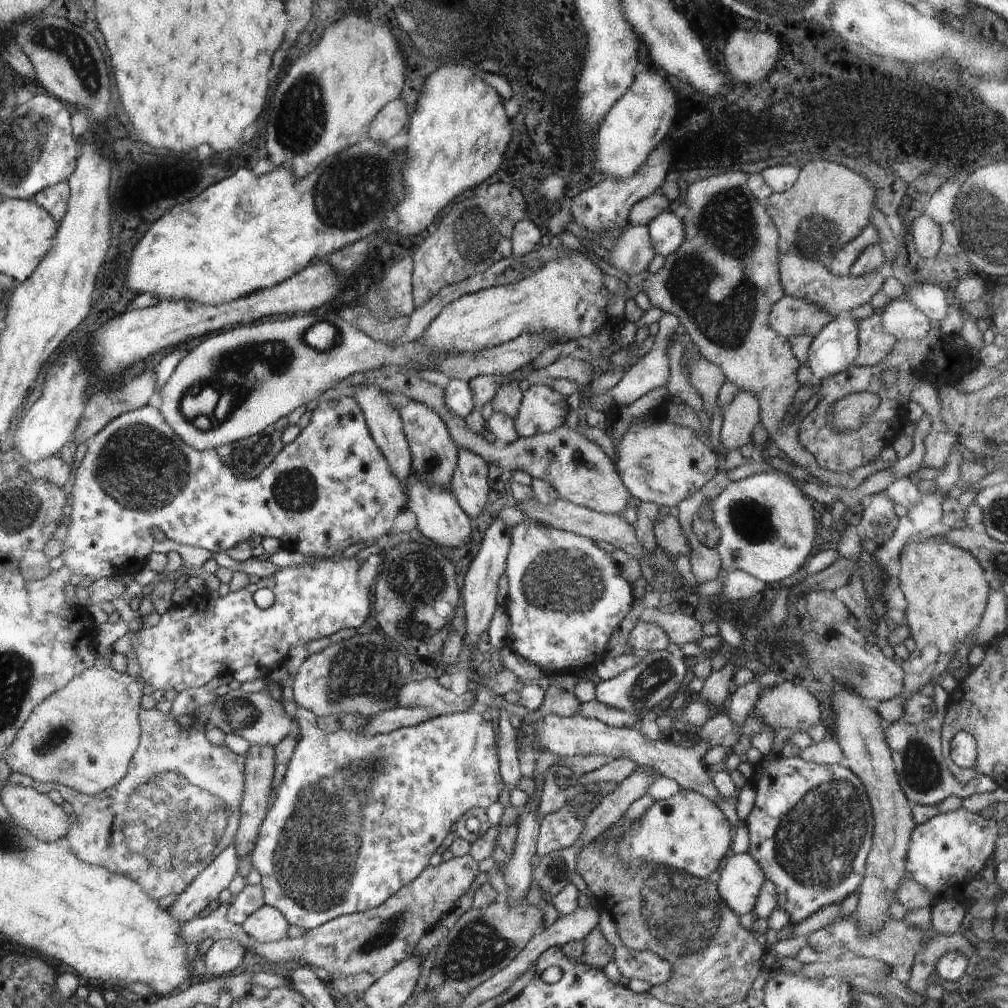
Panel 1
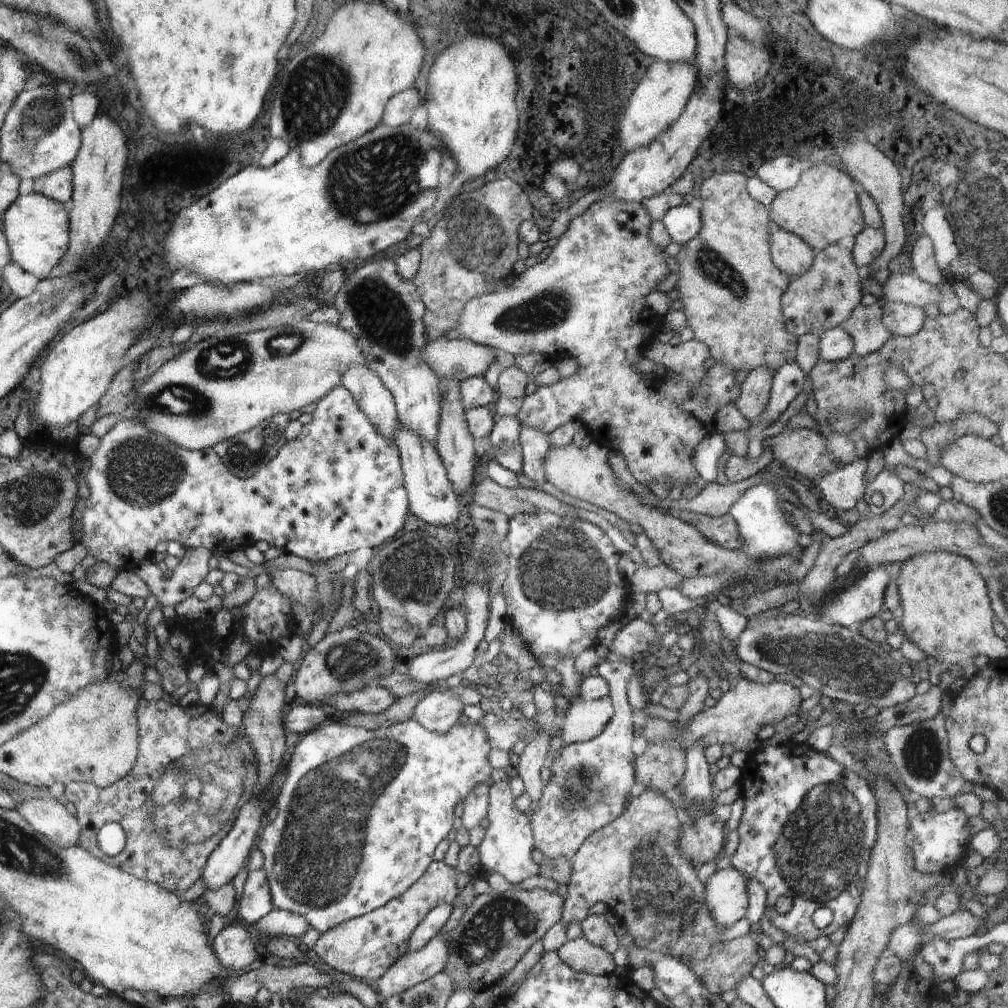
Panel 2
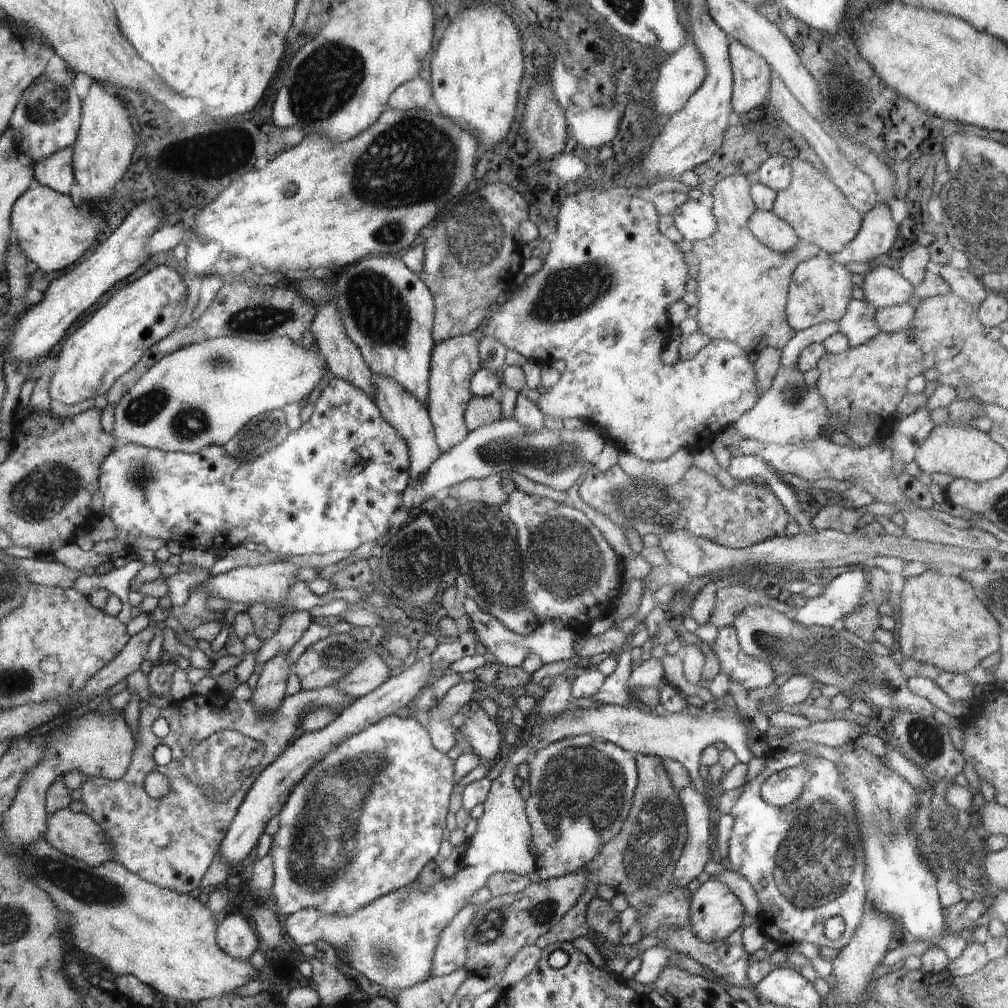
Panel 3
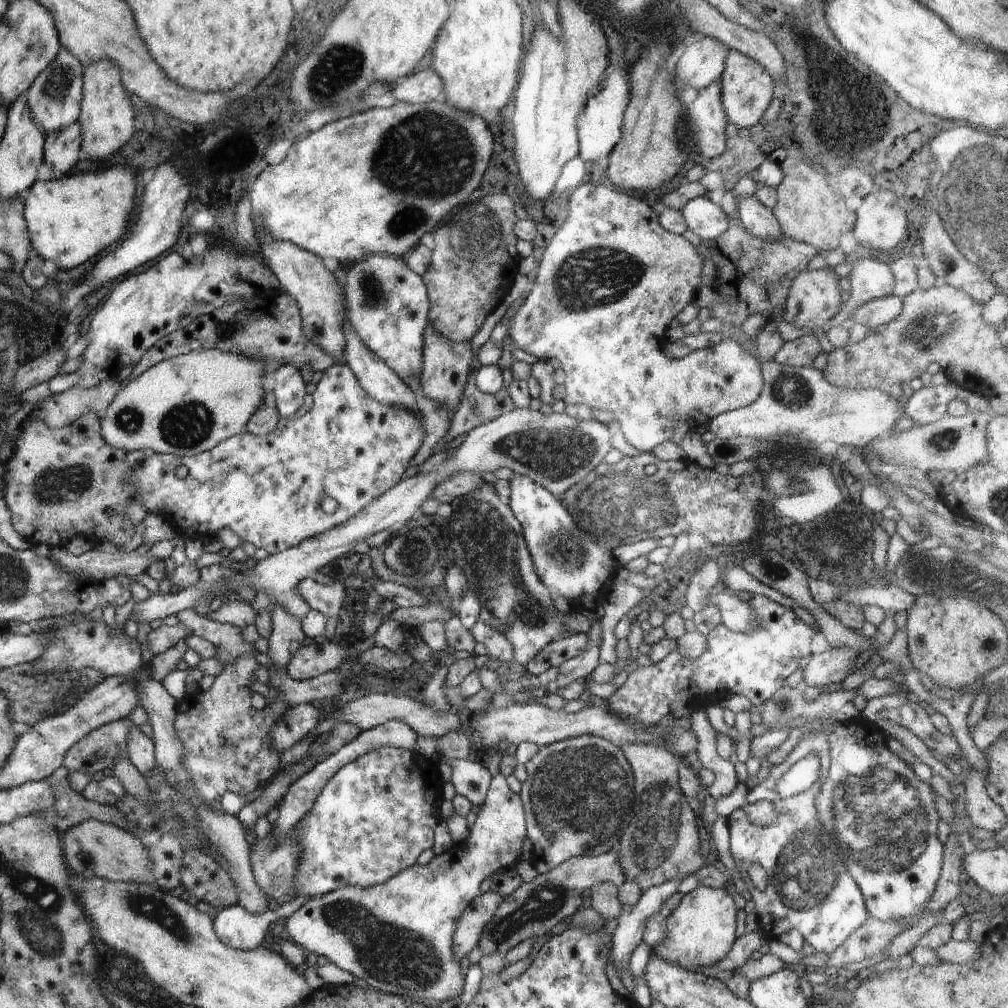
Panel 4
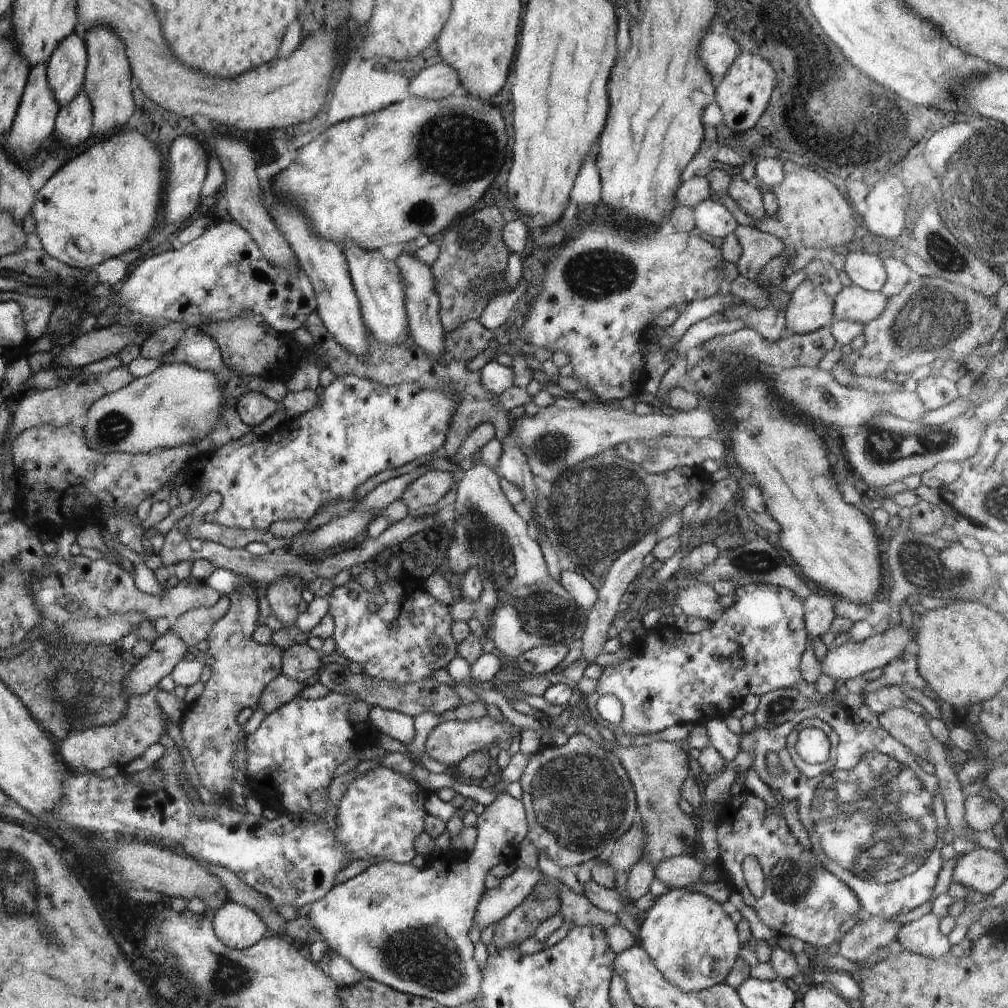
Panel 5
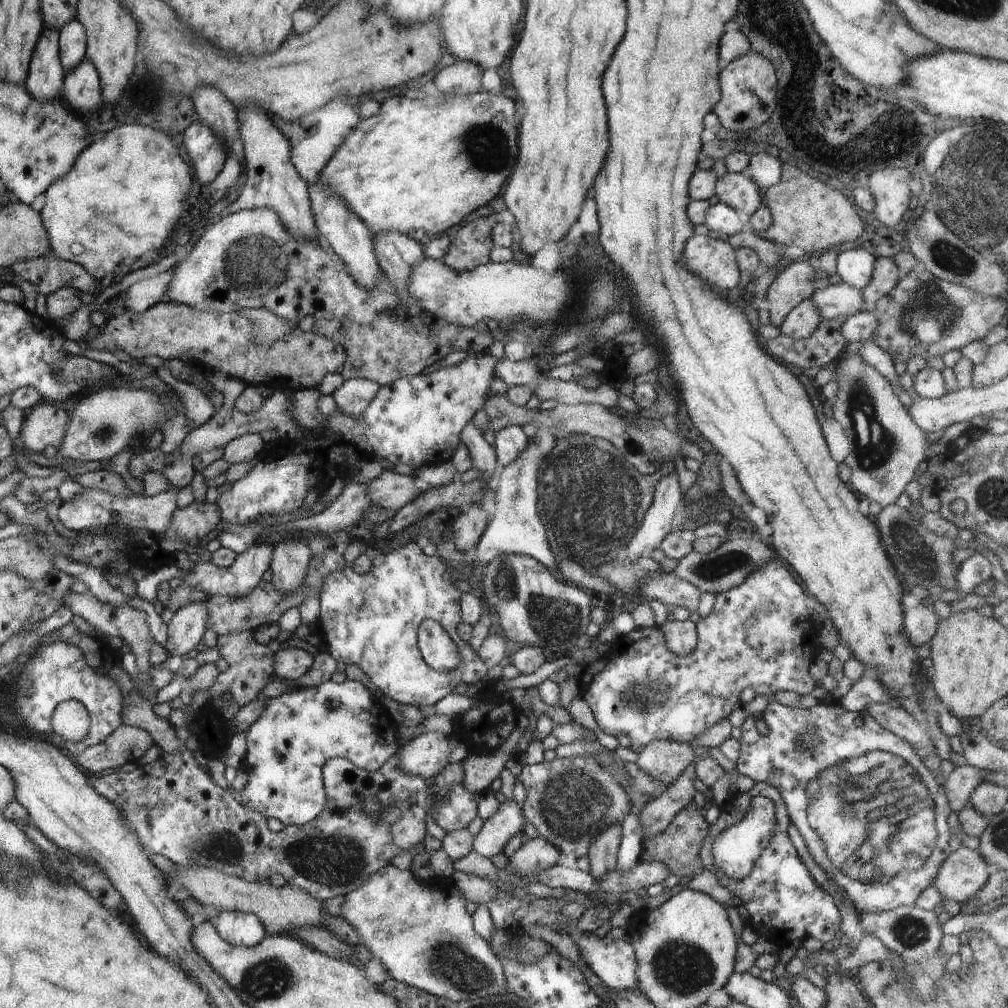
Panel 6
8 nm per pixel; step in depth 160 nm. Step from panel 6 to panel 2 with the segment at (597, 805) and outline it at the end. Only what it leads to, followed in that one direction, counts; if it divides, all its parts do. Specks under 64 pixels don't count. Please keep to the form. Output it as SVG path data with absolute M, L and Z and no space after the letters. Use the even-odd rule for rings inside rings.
M617 657L601 660L594 672L610 686L609 698L615 709L613 718L596 738L562 747L556 758L547 763L552 777L544 785L530 822L534 847L544 854L545 859L564 856L572 861L584 840L619 818L627 809L630 793L638 790L634 778L636 756L632 752L636 726L632 719L633 708L627 698L627 686L636 670L630 660Z

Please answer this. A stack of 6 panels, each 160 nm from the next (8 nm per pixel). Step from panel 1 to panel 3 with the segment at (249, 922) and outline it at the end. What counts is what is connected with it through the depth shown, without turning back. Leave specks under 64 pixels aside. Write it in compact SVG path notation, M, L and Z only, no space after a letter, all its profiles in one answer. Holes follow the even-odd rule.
M525 741L515 746L514 756L506 762L500 776L491 782L490 793L484 802L484 816L478 820L476 832L467 840L468 848L452 878L444 877L428 890L422 890L416 881L412 882L406 888L374 900L350 916L324 914L314 908L294 912L284 920L284 928L296 947L317 945L319 940L324 940L336 952L340 950L344 954L346 965L366 976L370 982L384 986L392 995L431 979L432 956L438 936L468 905L472 894L484 887L494 873L513 872L528 876L537 871L530 854L532 834L525 814L525 801L514 784L516 768L528 752L530 746Z

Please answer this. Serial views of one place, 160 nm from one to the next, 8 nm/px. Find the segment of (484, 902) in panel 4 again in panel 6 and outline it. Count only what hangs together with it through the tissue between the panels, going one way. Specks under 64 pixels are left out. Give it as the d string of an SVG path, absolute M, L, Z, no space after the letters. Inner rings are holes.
M542 837L523 844L511 858L510 864L521 877L529 877L539 870L554 866L563 860L561 850Z

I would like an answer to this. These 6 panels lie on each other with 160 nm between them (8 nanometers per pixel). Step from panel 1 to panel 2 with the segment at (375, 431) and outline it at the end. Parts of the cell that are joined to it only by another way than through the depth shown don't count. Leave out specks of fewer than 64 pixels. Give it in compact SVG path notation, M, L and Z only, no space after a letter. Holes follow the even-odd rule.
M352 364L340 381L376 430L384 438L392 439L400 424L396 406L392 394L374 371L364 364Z

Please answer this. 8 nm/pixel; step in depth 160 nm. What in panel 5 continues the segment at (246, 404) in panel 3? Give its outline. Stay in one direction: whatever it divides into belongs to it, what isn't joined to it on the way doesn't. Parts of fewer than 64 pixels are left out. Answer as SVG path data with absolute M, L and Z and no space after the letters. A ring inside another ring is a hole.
M186 363L162 364L154 372L135 378L120 390L93 402L88 407L83 429L87 444L100 453L151 453L156 448L168 446L171 449L181 447L182 444L206 448L204 440L218 420L222 405L222 389L211 372L201 371Z

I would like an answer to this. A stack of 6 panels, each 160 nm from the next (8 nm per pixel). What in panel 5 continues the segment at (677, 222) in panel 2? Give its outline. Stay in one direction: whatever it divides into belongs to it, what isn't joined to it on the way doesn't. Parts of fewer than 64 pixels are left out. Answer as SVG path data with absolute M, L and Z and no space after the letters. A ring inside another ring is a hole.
M706 199L694 209L695 226L704 234L726 238L733 234L739 225L733 214L722 202Z

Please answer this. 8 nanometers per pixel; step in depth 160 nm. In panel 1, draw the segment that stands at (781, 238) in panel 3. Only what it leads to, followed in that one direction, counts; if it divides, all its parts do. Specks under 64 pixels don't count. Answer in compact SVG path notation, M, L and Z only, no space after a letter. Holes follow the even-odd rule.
M779 254L779 276L784 296L792 296L798 300L806 300L816 304L832 318L840 314L848 314L850 310L870 303L872 297L879 291L884 283L882 272L872 272L868 276L854 278L852 276L834 275L830 270L818 262L800 258L796 254Z

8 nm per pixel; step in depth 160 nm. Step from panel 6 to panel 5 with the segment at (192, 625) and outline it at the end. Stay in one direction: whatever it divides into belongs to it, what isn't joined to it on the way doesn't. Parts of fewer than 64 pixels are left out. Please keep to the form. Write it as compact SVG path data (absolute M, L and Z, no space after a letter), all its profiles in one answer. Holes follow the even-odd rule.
M174 632L159 636L151 649L142 655L140 662L132 666L132 670L125 677L125 689L128 696L134 693L145 693L158 686L160 680L169 675L174 667L184 659L187 644Z

